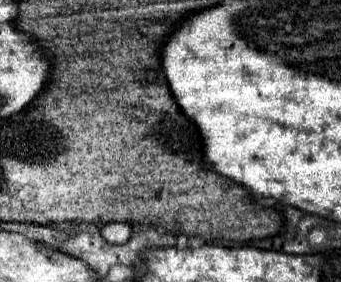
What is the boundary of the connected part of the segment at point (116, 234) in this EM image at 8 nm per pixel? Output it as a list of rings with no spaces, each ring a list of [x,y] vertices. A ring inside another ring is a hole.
[[[109,223],[109,225],[101,227],[101,235],[107,243],[121,245],[121,243],[127,243],[129,237],[131,237],[131,225],[127,225],[127,223]]]

